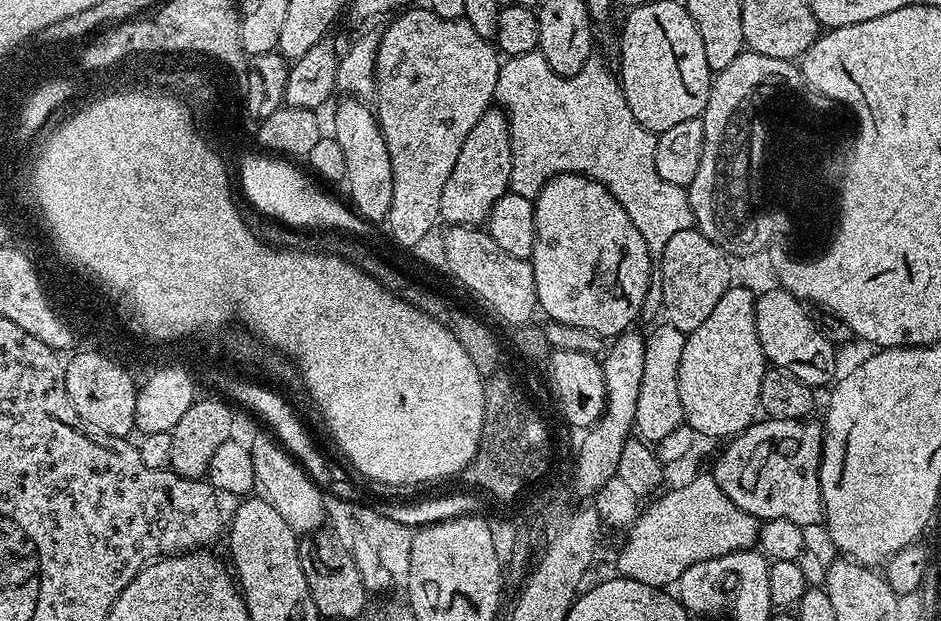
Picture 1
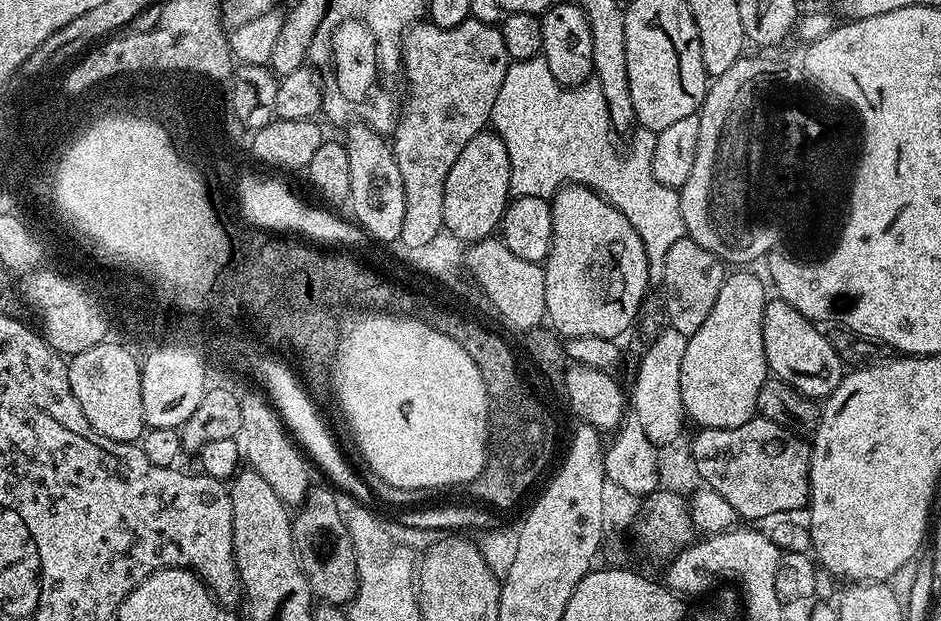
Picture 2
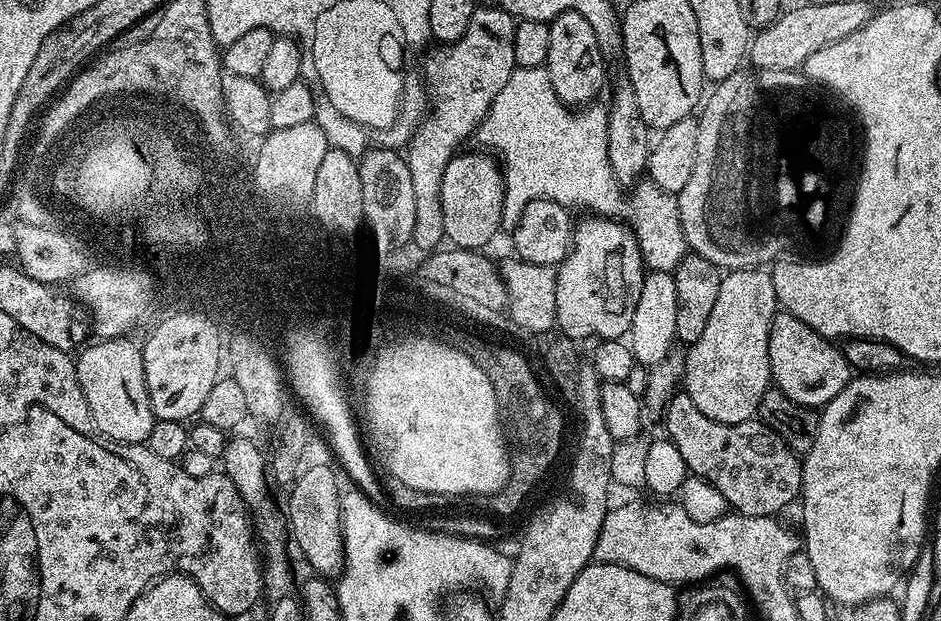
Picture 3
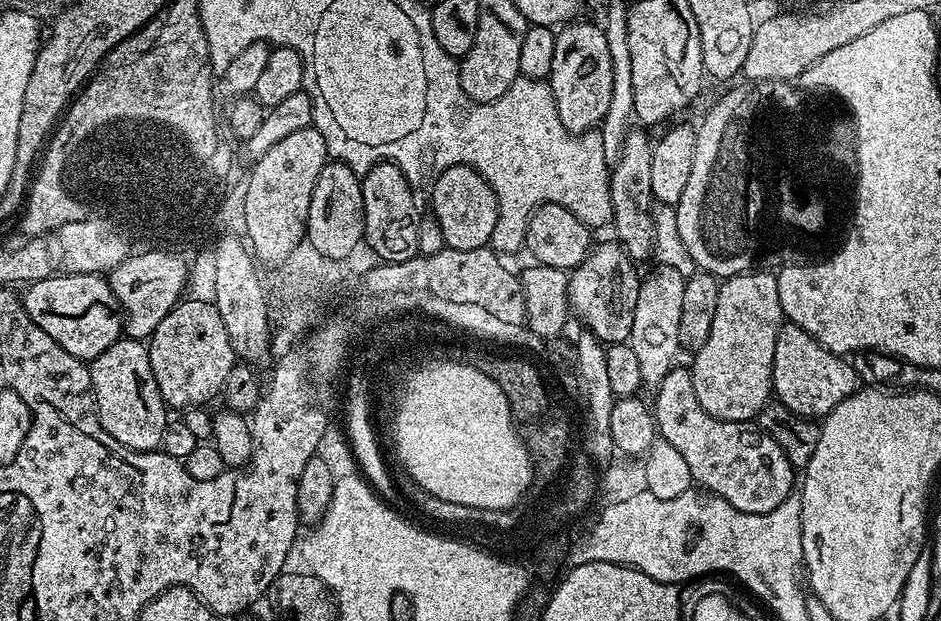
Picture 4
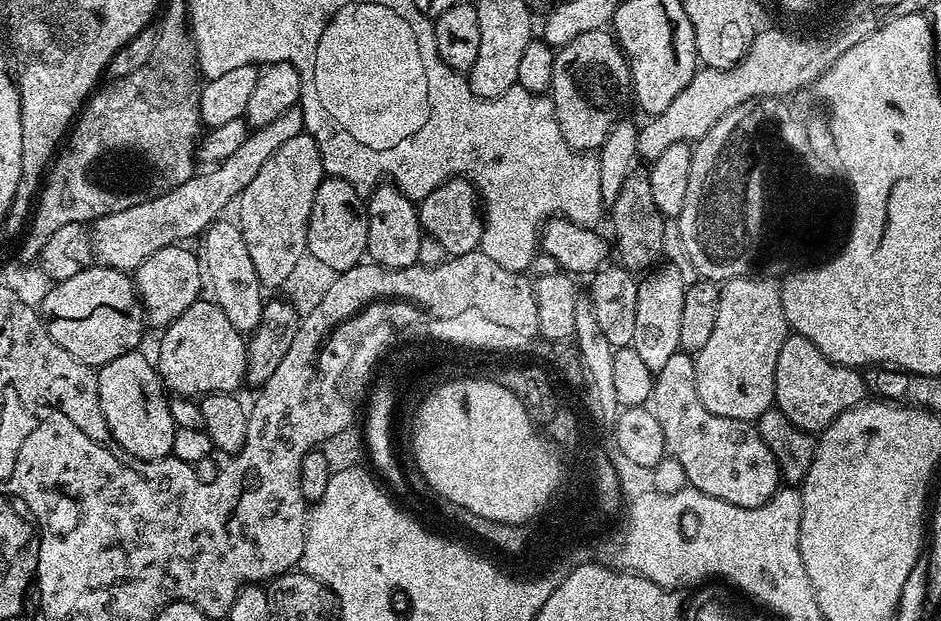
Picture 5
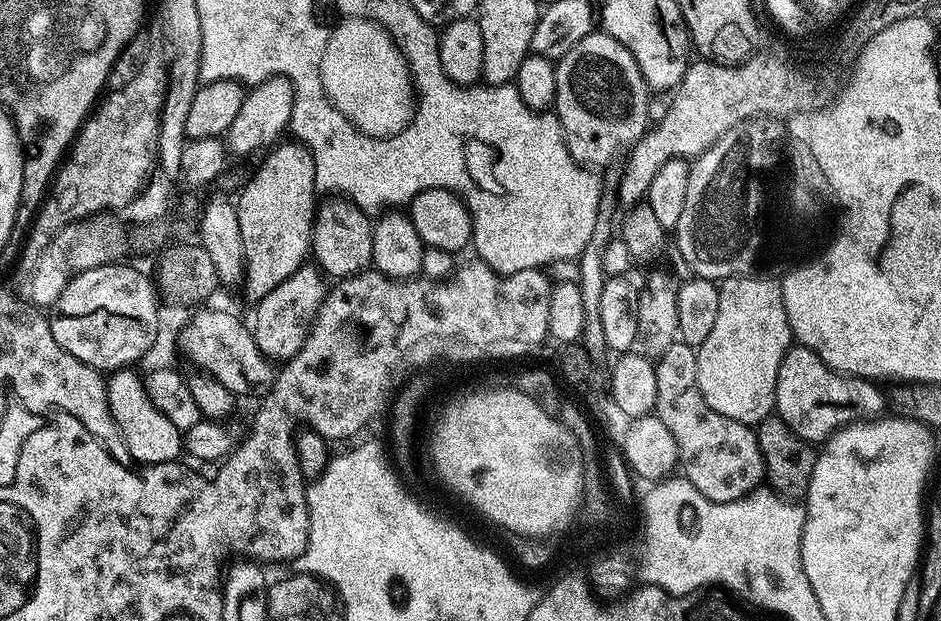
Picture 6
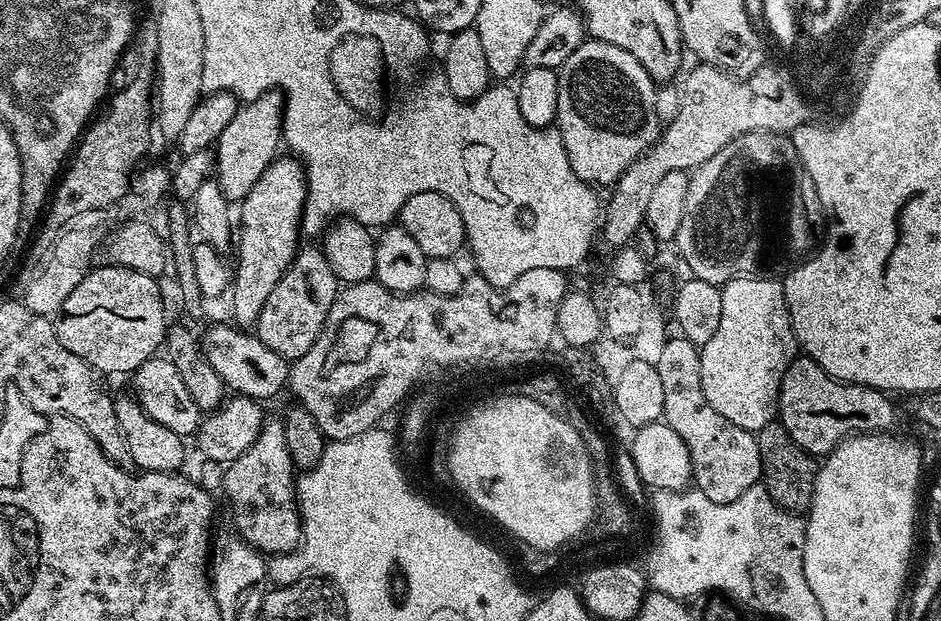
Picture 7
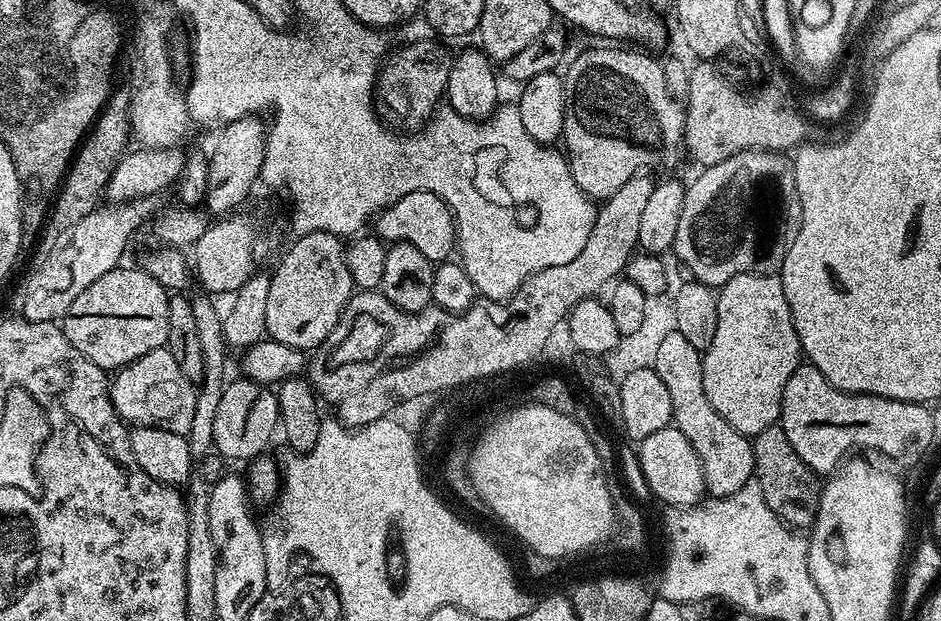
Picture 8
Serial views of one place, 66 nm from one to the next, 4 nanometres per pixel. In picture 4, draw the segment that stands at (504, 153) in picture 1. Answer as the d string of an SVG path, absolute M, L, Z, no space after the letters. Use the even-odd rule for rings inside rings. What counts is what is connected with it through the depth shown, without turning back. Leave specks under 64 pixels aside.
M455 164L449 168L439 169L438 175L431 184L432 212L430 216L438 222L438 228L442 230L444 247L454 250L478 250L489 247L494 226L498 226L498 202L486 178L470 166Z

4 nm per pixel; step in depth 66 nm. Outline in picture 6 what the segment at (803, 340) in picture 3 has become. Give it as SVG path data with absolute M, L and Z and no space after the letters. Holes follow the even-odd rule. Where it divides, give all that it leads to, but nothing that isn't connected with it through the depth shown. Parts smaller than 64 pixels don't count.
M793 346L788 349L786 358L782 358L782 366L778 366L774 412L798 438L820 446L839 428L855 424L857 420L871 420L885 411L885 393L876 388L879 387L871 380L835 372L814 350Z

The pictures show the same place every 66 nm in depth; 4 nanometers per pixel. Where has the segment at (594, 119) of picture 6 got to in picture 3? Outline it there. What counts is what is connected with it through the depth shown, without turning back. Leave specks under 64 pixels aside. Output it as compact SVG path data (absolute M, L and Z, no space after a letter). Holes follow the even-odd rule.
M563 12L548 24L550 30L550 54L547 69L554 94L563 104L569 106L588 106L597 99L600 91L605 91L604 64L606 57L600 53L600 40L594 34L594 26L577 12Z

